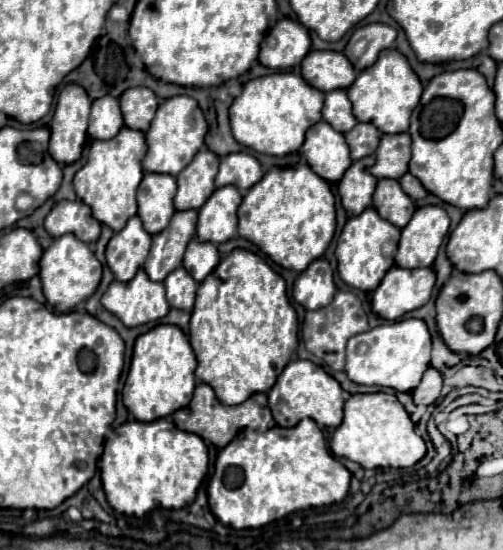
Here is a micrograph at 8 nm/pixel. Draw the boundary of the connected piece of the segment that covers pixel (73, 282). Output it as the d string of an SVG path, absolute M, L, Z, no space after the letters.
M65 234L53 240L51 248L47 248L41 256L41 272L39 272L43 294L47 302L57 312L71 312L79 302L85 302L101 282L101 264L89 246L77 240L73 234Z

